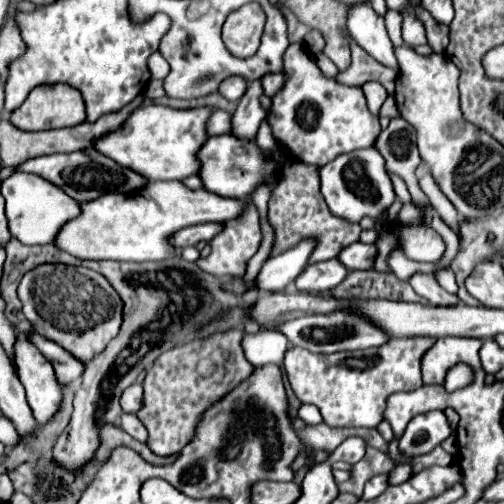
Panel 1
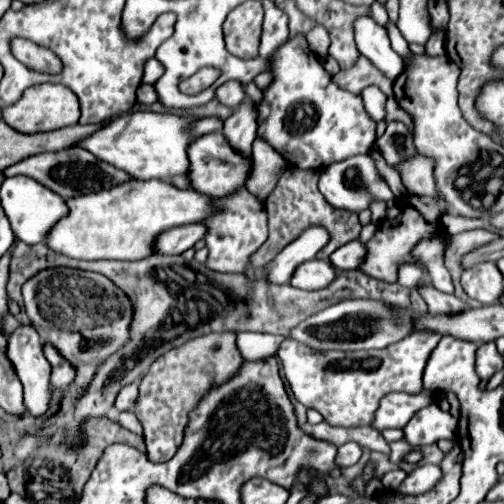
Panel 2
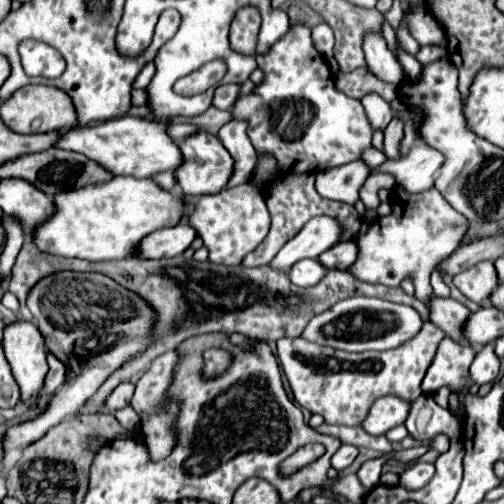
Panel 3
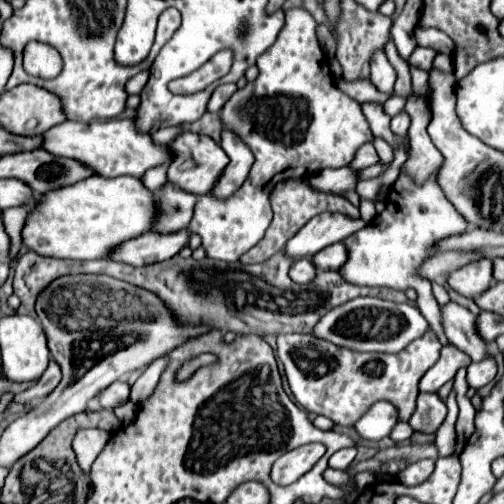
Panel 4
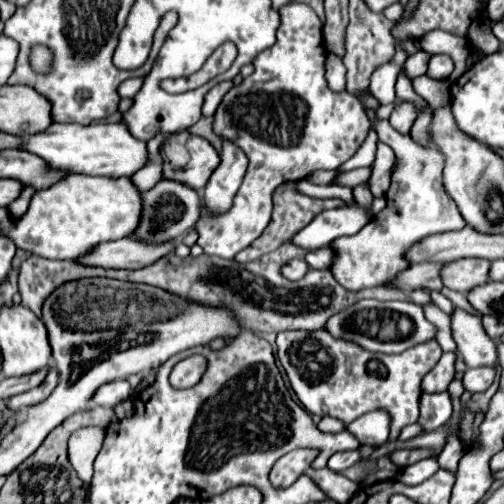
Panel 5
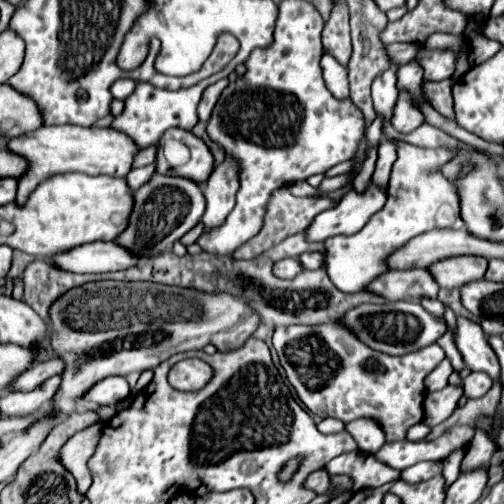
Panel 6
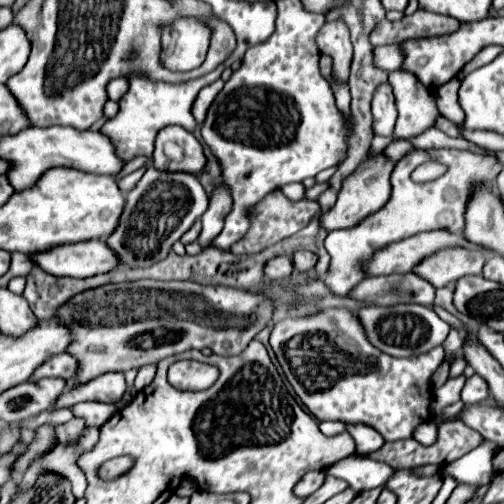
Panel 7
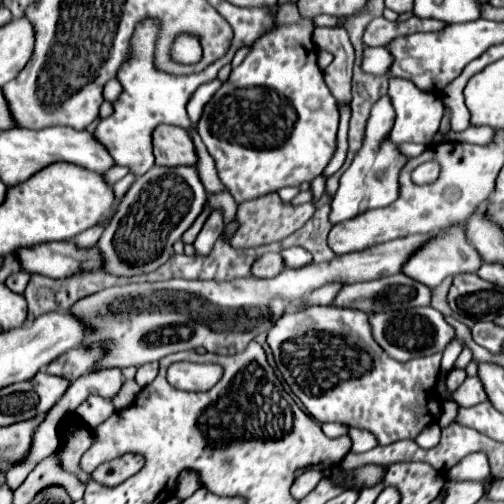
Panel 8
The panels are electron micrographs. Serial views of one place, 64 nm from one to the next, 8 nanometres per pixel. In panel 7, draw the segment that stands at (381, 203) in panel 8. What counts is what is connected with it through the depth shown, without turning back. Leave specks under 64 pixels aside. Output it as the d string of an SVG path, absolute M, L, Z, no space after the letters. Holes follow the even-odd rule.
M382 84L372 100L372 132L376 136L388 136L394 130L396 122L396 106L394 106L394 94L390 84ZM382 152L378 154L368 154L366 160L354 170L354 174L350 174L344 182L342 188L338 192L338 200L336 204L320 218L320 226L326 232L332 230L340 230L340 228L352 228L356 226L362 218L366 218L368 214L380 210L392 196L392 184L390 184L390 174L392 168L396 166L394 160L386 158Z

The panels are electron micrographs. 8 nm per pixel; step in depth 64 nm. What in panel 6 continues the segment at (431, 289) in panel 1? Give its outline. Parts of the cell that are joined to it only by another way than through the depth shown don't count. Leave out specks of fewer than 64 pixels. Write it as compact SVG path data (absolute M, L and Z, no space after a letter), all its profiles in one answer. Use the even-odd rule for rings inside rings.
M458 318L458 332L456 332L456 346L464 358L464 364L476 372L486 372L494 382L500 380L500 364L490 348L480 324Z

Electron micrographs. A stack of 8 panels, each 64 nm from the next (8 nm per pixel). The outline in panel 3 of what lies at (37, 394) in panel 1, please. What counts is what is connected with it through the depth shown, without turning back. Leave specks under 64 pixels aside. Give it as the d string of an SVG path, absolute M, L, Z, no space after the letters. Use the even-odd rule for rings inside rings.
M14 322L4 328L2 348L12 376L20 386L22 402L32 406L48 372L46 346L40 330L32 322Z

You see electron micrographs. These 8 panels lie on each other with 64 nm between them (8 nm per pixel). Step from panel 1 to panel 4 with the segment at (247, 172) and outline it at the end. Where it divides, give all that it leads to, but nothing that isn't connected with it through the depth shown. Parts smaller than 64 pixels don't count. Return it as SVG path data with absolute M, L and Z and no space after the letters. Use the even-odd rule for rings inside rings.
M182 132L180 136L176 136L176 140L172 142L172 148L180 150L182 158L174 158L168 164L168 180L174 186L180 186L186 192L192 192L196 196L208 194L212 190L212 186L216 184L220 172L228 164L228 156L222 152L222 148L212 138L202 136L202 134L194 134L194 132Z

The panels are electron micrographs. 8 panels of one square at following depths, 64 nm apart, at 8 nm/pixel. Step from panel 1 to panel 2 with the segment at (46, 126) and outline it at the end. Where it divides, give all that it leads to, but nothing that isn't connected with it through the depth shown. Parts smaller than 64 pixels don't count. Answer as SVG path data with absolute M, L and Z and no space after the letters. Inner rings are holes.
M40 84L40 86L26 88L22 92L22 98L18 100L18 104L4 106L2 118L8 126L12 126L14 130L18 130L22 134L48 132L48 130L58 130L58 128L76 124L80 118L80 104L78 104L78 98L72 94L72 90L68 90L66 86L62 86L62 84Z

